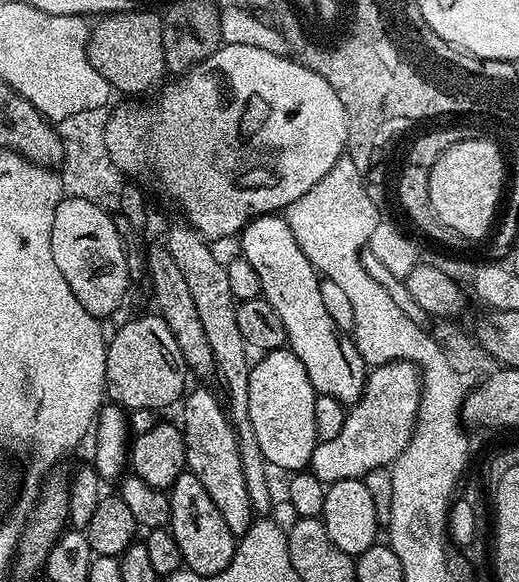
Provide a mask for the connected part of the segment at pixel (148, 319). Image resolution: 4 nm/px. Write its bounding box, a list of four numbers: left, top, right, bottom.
[105,314,187,410]

